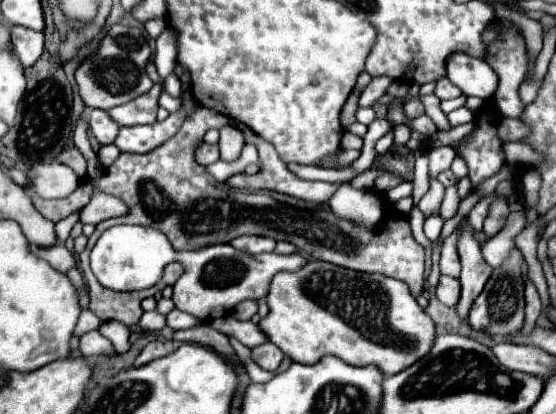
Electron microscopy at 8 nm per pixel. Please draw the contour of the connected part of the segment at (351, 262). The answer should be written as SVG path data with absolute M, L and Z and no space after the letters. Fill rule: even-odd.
M197 107L189 119L185 119L183 127L179 129L179 133L175 137L171 137L167 143L163 143L161 147L153 149L151 153L147 155L135 155L135 153L121 153L117 157L117 161L109 167L109 169L103 169L103 173L97 177L97 179L81 179L79 187L63 197L63 199L51 199L51 201L43 201L43 199L33 199L33 205L35 209L49 221L57 223L61 219L65 219L67 215L75 213L75 211L81 211L93 197L93 193L111 193L119 199L123 199L127 205L129 205L129 215L127 217L119 217L119 219L109 219L109 221L101 221L97 227L95 227L95 233L88 238L88 242L85 250L79 255L78 266L83 271L83 277L85 277L85 283L89 287L89 309L101 319L101 321L109 321L109 319L117 319L125 325L135 325L141 317L141 301L145 297L153 297L157 291L163 291L167 285L173 285L181 273L183 273L183 267L181 265L167 265L165 267L165 275L163 279L151 287L151 289L145 289L145 291L111 291L111 289L105 289L103 285L99 285L99 281L95 279L93 271L90 269L90 252L95 245L95 241L99 239L99 235L113 227L113 225L119 225L119 223L131 223L131 225L151 225L159 231L163 231L167 235L167 239L171 241L171 245L179 251L183 249L195 249L195 247L207 247L207 245L215 245L215 243L229 243L231 239L235 237L241 237L241 235L261 235L261 237L271 237L275 241L283 239L283 241L289 241L289 243L295 243L297 251L311 257L311 259L317 259L317 261L327 261L327 263L333 263L333 265L339 265L339 267L347 267L347 269L353 269L353 271L361 271L361 273L381 273L381 275L387 275L387 277L393 277L393 279L399 279L403 283L409 285L409 291L413 297L419 297L423 293L423 285L425 285L425 277L423 277L423 269L425 269L425 261L423 261L423 247L413 239L411 235L411 225L407 221L407 215L399 213L399 211L389 211L385 213L385 217L373 225L373 227L363 227L363 225L357 225L353 221L347 221L347 219L341 219L337 217L333 211L329 209L315 209L315 211L307 211L307 209L295 209L295 207L289 207L285 203L279 203L275 201L271 195L265 195L265 193L243 193L243 191L237 191L235 189L235 203L233 203L233 189L225 183L217 183L213 179L211 173L207 173L205 167L197 165L195 159L193 159L193 151L197 147L199 141L203 141L203 135L209 131L209 129L221 129L229 125L229 117L225 115L219 115L217 111L211 111L207 107ZM201 203L201 211L193 211L193 207Z

